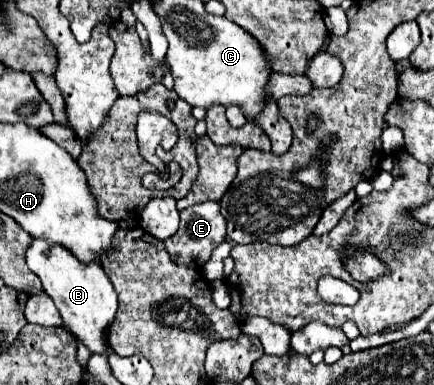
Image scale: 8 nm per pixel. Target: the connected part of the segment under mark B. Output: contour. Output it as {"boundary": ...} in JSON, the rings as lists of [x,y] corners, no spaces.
{"boundary":[[[32,239],[26,251],[26,265],[42,281],[42,291],[56,303],[64,319],[64,327],[68,327],[92,353],[106,353],[106,327],[116,315],[118,297],[102,265],[84,265],[62,245],[50,245],[50,241],[44,239]]]}

